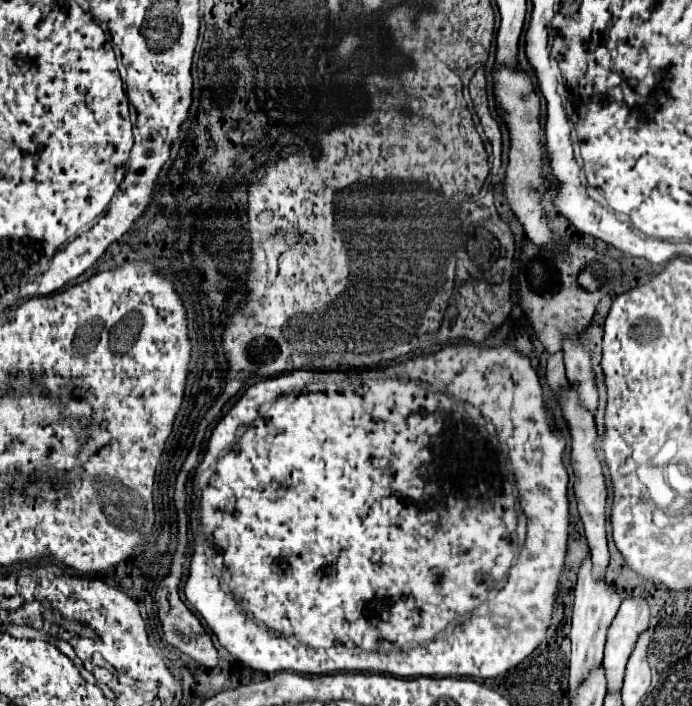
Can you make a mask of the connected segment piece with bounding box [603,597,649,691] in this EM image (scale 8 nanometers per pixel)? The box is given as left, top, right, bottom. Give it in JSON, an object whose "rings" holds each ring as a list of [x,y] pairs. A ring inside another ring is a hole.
{"rings":[[[647,597],[625,599],[607,631],[605,643],[605,671],[607,689],[621,689],[625,677],[625,665],[633,651],[637,635],[649,627],[649,603]]]}

